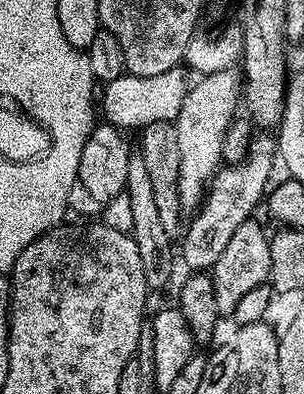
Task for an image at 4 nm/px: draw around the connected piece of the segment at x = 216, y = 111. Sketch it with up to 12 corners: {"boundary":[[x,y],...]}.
{"boundary":[[228,69],[190,84],[174,124],[179,200],[202,204],[224,162],[222,146],[241,75]]}

